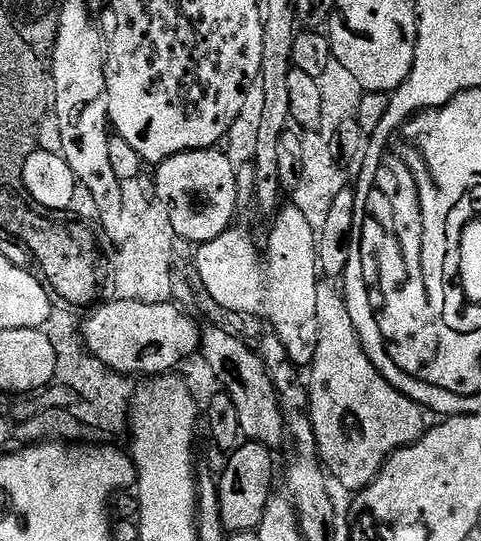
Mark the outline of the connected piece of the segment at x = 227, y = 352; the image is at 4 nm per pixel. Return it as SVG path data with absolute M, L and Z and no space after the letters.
M216 326L203 329L200 348L203 358L214 370L219 385L231 396L236 406L241 435L247 441L260 443L271 450L276 450L282 442L285 443L285 422L278 391L268 376L261 357L242 341Z

